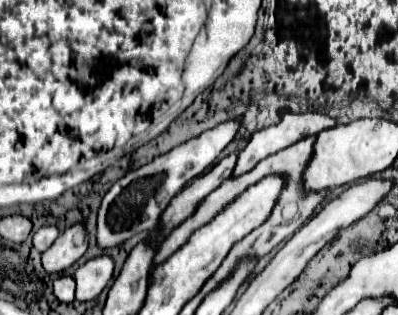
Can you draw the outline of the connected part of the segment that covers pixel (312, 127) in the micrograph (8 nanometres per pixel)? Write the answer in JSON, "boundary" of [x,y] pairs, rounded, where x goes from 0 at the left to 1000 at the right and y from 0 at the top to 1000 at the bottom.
{"boundary":[[[791,352],[711,359],[696,397],[681,397],[636,422],[621,467],[601,479],[601,505],[595,505],[585,556],[601,562],[606,549],[631,543],[631,530],[641,530],[671,492],[696,486],[701,473],[716,473],[761,435],[807,422],[812,410],[827,410],[842,397],[847,384],[837,371],[822,371],[817,359],[791,359]]]}

